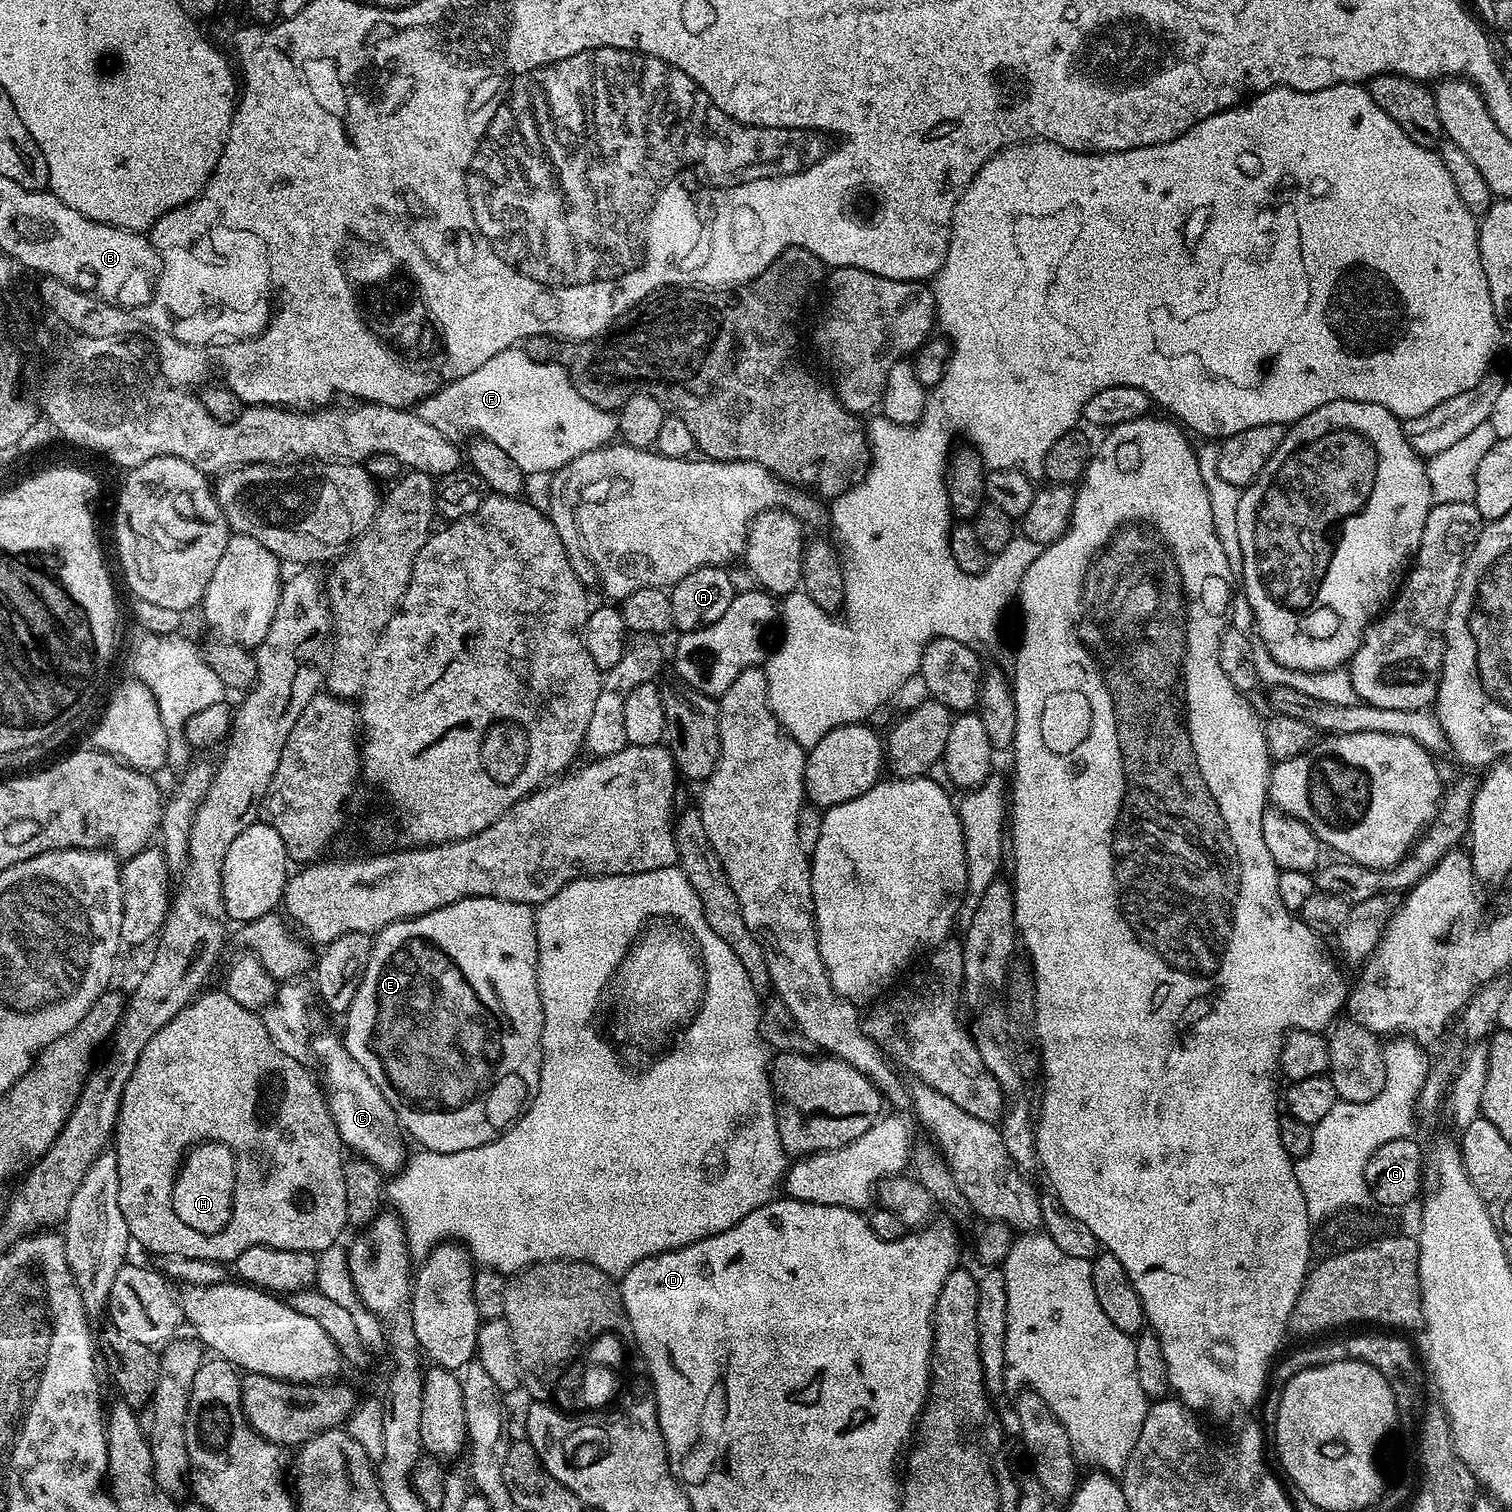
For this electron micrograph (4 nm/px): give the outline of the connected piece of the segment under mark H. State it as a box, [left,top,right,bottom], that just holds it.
[172,1141,236,1233]

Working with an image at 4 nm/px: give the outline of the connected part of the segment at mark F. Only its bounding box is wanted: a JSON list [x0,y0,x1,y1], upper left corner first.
[414,347,620,474]

